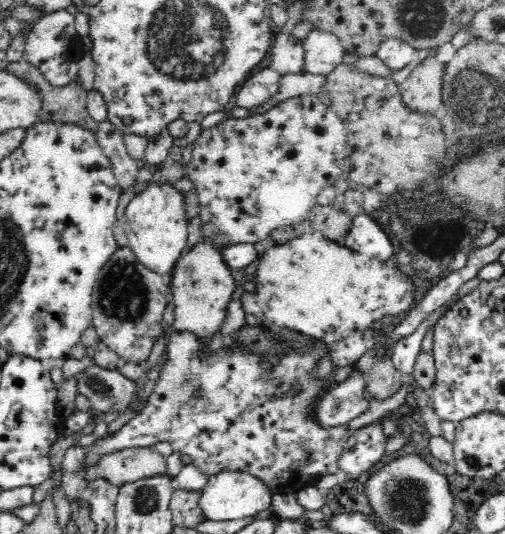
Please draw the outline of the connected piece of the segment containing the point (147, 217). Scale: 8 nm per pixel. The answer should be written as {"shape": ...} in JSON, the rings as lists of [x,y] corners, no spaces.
{"shape":[[[150,185],[130,201],[122,224],[126,226],[127,245],[130,245],[138,261],[152,272],[170,275],[184,251],[189,221],[184,210],[183,193],[178,193],[173,185]]]}

